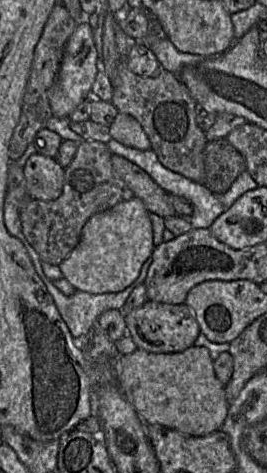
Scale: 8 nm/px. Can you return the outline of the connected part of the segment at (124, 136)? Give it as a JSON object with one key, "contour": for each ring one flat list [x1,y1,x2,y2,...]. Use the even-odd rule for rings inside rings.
{"contour":[[119,113,109,125,109,128,112,139,119,143,140,150,151,149,151,142,147,134,133,116]]}

